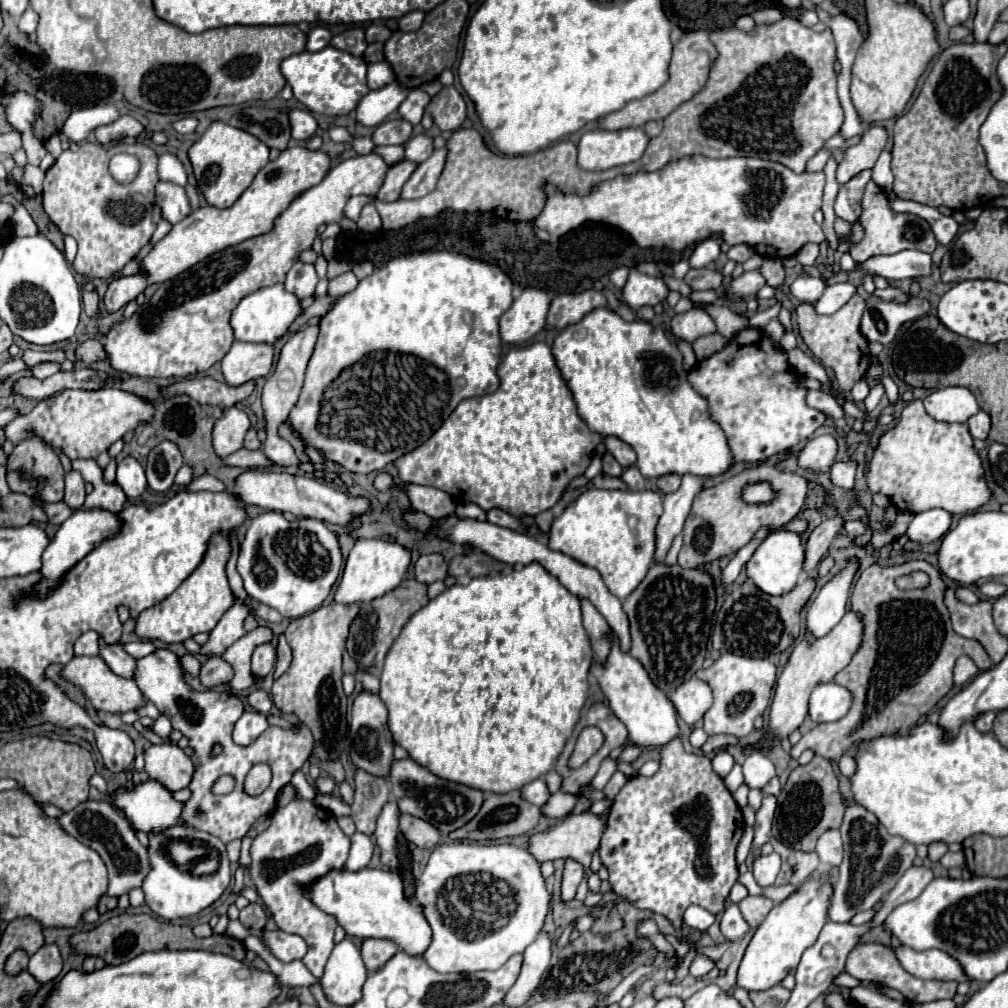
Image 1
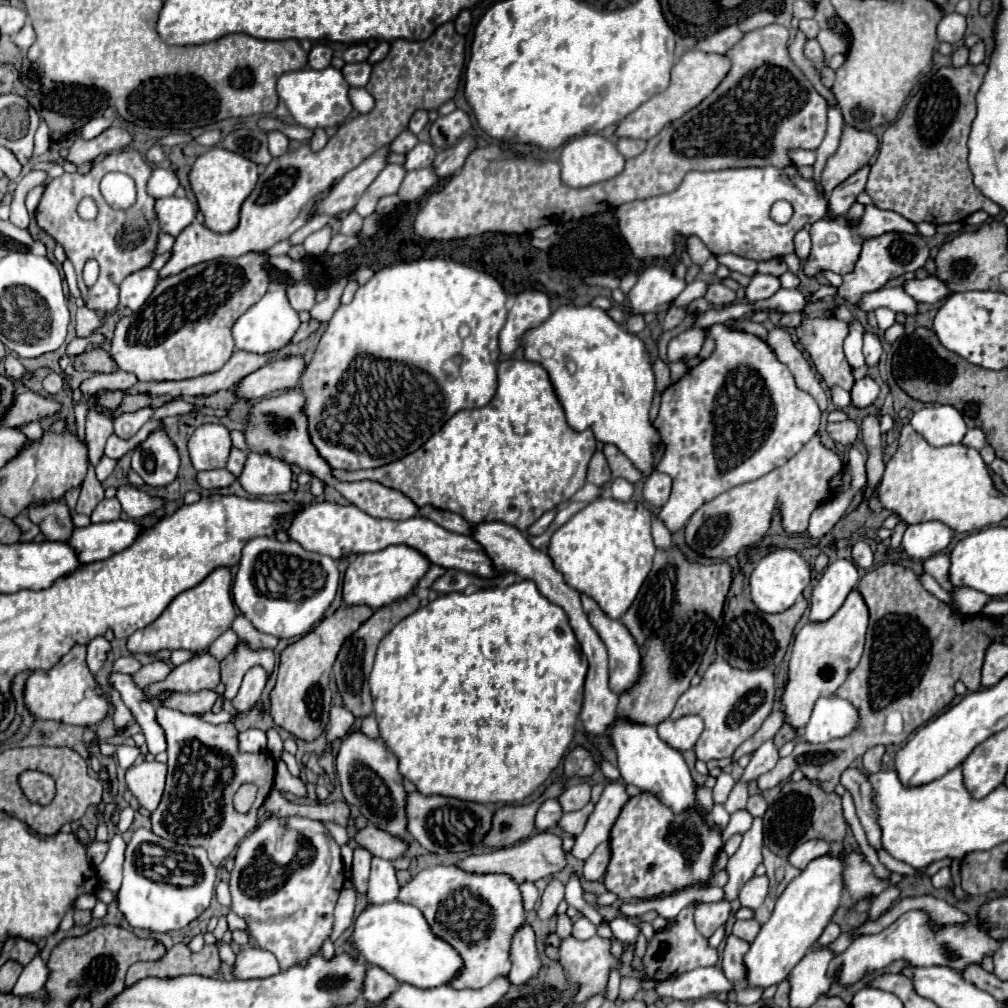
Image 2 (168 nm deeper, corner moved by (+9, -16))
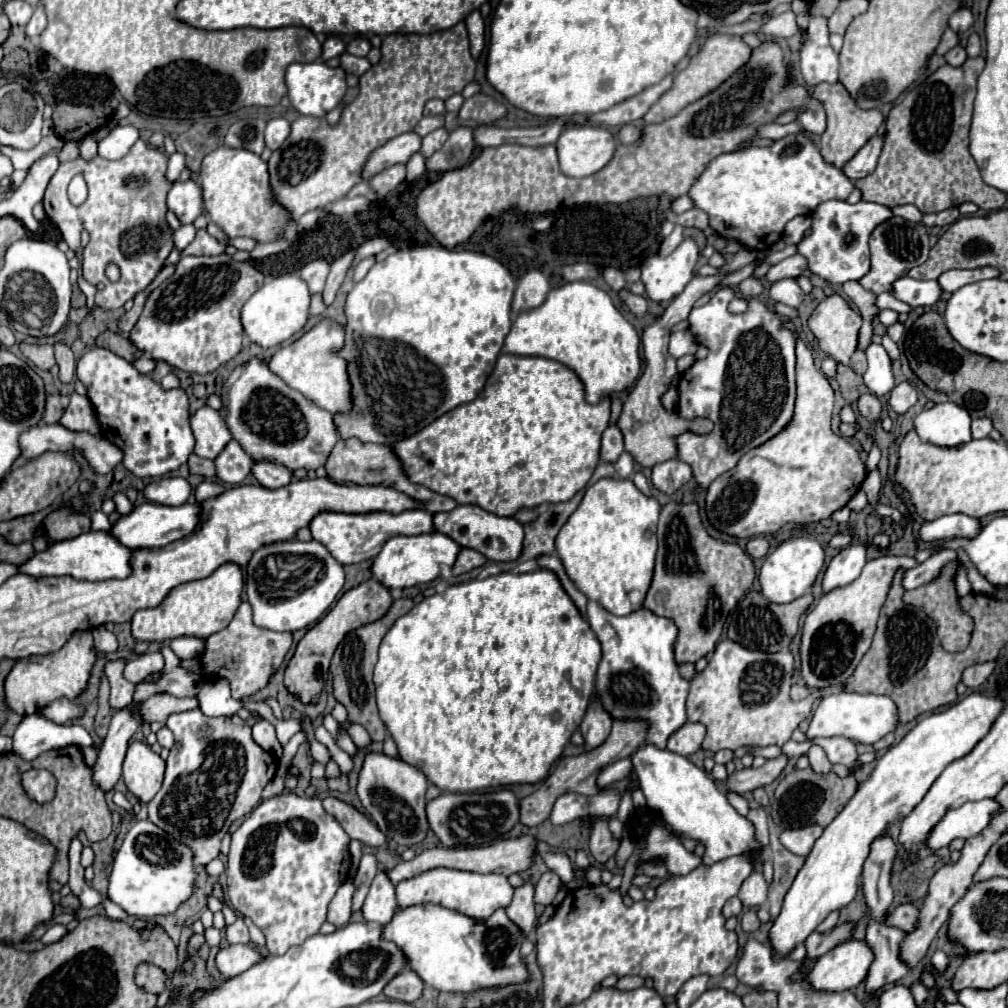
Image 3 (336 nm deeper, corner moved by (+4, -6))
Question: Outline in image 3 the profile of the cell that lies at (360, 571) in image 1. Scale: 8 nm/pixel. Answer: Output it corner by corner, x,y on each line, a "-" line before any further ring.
432,532
432,534
418,534
418,536
394,536
390,538
382,552
376,556
372,574
376,580
380,580
388,588
410,588
416,584
432,582
440,576
440,566
454,566
462,546
454,542
452,538

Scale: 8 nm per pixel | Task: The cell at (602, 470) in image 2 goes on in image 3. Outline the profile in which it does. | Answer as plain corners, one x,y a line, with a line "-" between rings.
610,424
602,434
600,458
606,462
616,462
622,452
624,452
624,436
616,424

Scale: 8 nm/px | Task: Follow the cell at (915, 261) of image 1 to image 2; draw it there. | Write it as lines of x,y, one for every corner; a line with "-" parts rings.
927,276
927,278
909,278
901,284
901,288
915,298
917,302
939,302
943,298
947,298
951,292
949,288
935,276

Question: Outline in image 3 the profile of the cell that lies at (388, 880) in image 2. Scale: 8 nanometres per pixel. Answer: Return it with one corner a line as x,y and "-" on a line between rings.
380,872
372,886
370,892
364,900
362,906
362,916
366,922
376,922
376,924
384,924
392,920
392,914
396,910
396,896
394,896
394,886
388,880
388,876
384,872

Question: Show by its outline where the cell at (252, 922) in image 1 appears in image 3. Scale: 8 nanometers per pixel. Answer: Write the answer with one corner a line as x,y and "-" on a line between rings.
238,916
238,920
230,926
224,928
224,938
230,942
230,944
248,944
250,942
250,936
248,936
248,928
244,924
244,918

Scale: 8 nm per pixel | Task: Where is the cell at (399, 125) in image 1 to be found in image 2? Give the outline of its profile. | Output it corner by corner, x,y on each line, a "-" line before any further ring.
403,130
403,132
389,144
389,150
395,152
395,154
407,154
415,144
417,144
417,136
411,134
409,130

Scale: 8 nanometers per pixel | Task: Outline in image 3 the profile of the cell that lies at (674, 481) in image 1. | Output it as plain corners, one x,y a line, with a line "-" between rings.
668,460
660,462
652,468
652,484
656,490
664,494
674,494
692,478
692,468
682,460

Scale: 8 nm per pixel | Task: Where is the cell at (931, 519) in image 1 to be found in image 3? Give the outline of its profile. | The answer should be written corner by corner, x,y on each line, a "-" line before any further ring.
948,514
932,522
924,522
920,528
920,538
924,542
942,542
950,538
974,538
980,534
982,524
978,518
966,514

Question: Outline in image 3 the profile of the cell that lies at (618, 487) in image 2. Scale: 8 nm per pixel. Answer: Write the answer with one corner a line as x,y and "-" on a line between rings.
622,452
620,458
616,460
614,468
616,468
616,476
620,476
620,478
630,478
632,472
634,472
634,458
632,458
628,452

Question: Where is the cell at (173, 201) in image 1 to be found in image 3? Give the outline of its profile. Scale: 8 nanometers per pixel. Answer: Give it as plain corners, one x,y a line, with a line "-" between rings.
194,180
174,182
172,190
168,192
168,208
182,224
192,224
200,214
204,214
202,188

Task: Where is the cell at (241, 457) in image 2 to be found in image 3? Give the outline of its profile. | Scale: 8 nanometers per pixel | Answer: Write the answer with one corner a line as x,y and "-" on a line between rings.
230,440
226,444
226,448
214,458
214,464
216,464
216,478
232,486
238,486
252,470
252,460
236,440

